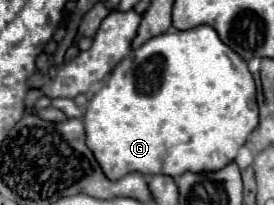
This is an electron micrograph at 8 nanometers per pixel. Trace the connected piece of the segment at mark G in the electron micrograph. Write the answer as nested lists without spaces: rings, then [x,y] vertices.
[[[210,25],[188,31],[162,33],[152,37],[128,57],[124,57],[98,93],[90,99],[84,113],[86,145],[92,149],[98,165],[110,181],[128,173],[170,175],[178,177],[186,171],[220,171],[232,163],[238,149],[258,125],[258,103],[254,77],[244,59],[224,45]]]

